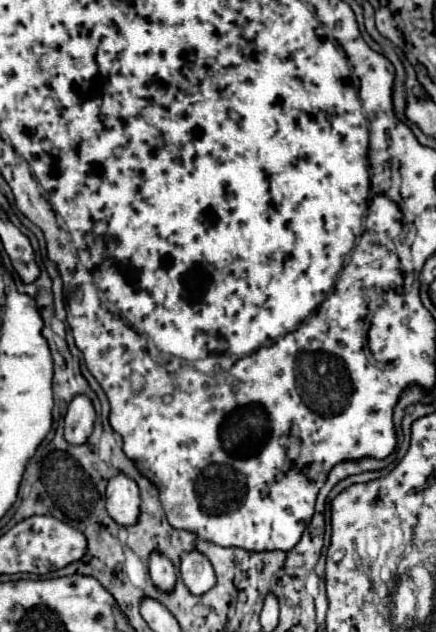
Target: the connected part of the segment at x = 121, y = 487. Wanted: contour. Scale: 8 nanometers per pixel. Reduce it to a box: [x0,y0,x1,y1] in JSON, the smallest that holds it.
[106,473,140,527]

